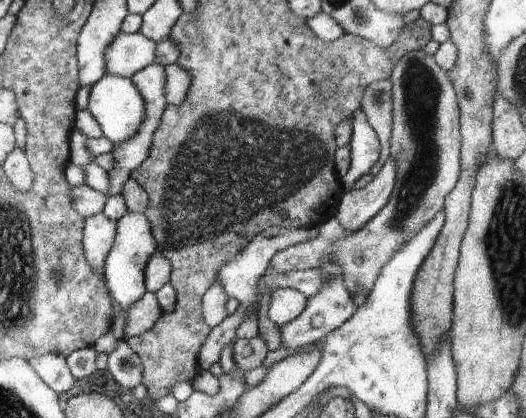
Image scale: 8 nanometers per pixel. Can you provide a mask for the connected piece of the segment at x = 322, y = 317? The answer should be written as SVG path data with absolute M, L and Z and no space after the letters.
M325 262L319 270L325 272L325 278L327 278L323 288L317 294L307 298L305 310L303 310L300 316L297 316L292 322L279 327L281 347L283 348L295 350L295 348L301 348L301 346L315 344L317 340L321 340L327 334L340 328L358 310L355 304L353 304L353 300L351 300L351 295L345 288L345 280L343 280L343 272L341 272L339 264L327 264Z

